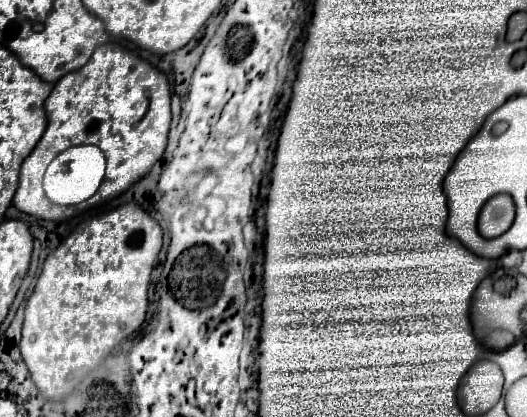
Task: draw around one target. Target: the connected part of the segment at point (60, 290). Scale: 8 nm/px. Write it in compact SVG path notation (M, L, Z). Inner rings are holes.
M130 200L118 208L84 220L66 240L60 242L56 250L48 254L36 288L26 302L20 340L22 358L32 380L46 398L62 400L68 396L74 386L114 350L118 342L130 336L146 320L150 274L162 244L160 224L138 202Z

